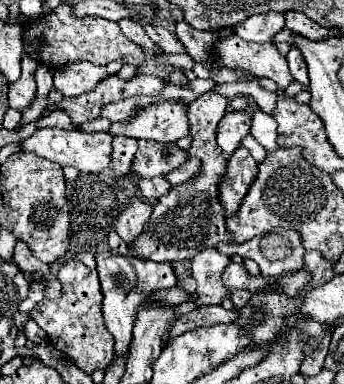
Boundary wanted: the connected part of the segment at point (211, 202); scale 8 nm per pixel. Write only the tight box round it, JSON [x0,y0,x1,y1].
[133,94,233,262]

